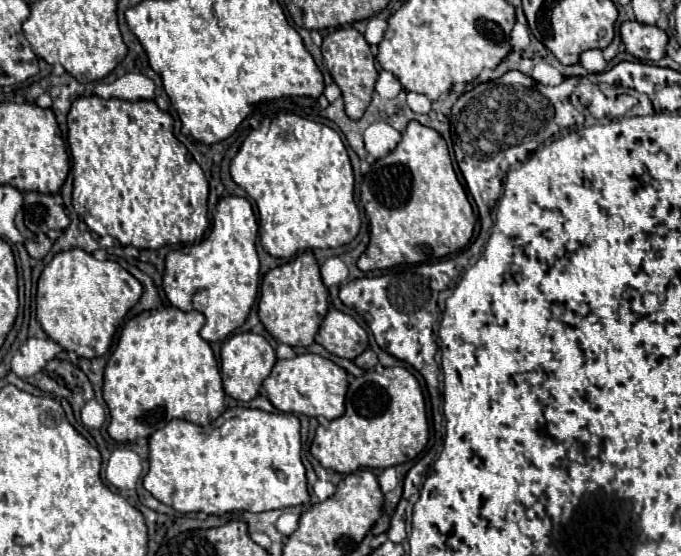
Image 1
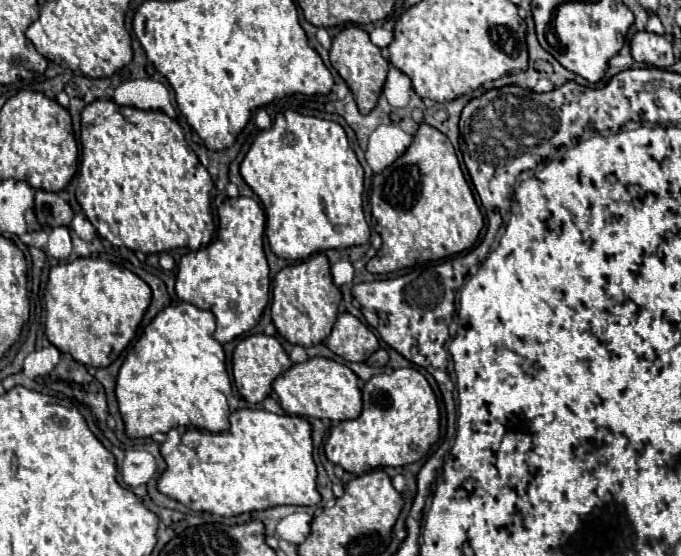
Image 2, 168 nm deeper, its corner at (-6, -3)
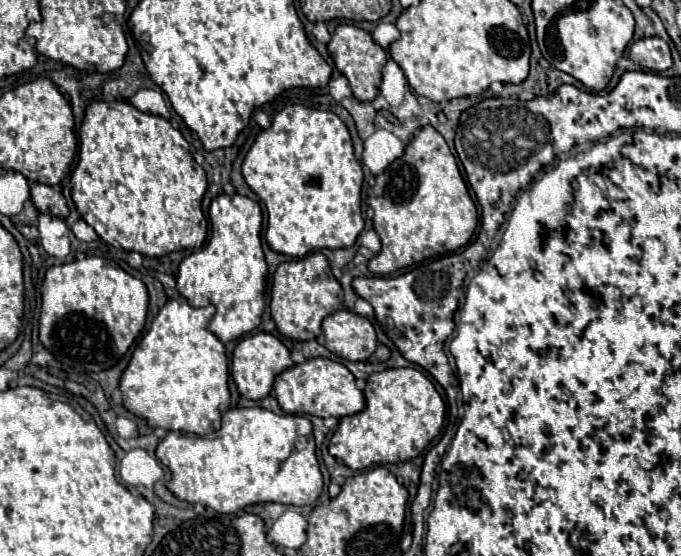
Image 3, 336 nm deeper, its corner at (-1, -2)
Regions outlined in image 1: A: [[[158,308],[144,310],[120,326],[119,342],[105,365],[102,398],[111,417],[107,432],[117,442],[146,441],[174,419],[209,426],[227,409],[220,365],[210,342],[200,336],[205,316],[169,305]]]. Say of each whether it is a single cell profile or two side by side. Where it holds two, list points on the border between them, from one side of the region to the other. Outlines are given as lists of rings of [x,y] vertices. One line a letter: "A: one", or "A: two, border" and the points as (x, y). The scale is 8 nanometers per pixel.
A: one

